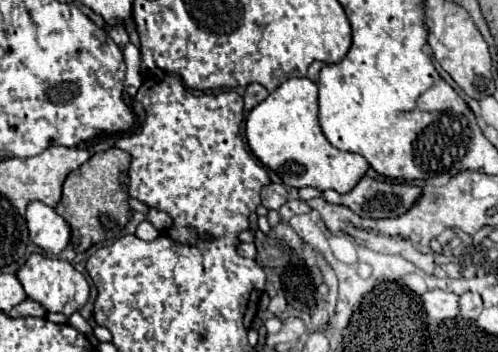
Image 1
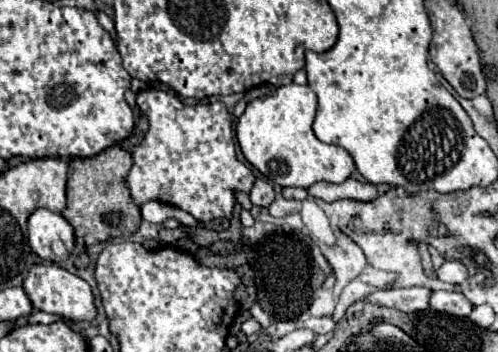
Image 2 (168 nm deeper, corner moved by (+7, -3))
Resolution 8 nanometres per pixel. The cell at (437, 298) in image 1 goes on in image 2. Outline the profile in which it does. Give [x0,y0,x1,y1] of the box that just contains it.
[367,287,431,313]

